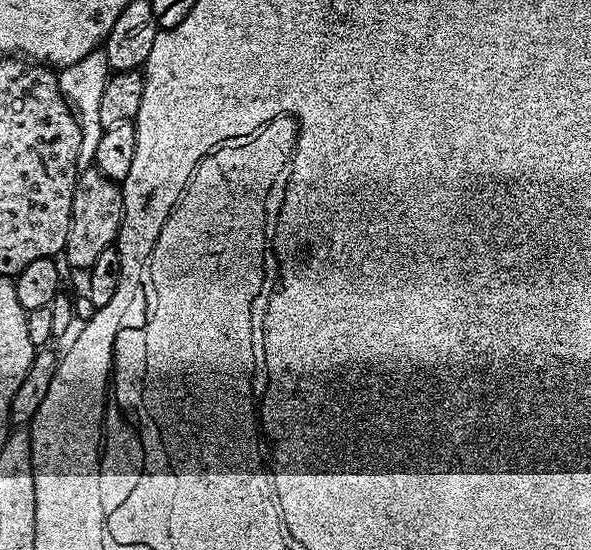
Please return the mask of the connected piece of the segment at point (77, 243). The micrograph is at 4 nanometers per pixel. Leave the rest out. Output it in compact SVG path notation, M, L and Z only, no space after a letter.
M94 166L77 175L72 203L72 221L68 231L68 241L63 250L73 270L92 268L94 262L98 262L98 254L115 245L123 213L124 194L117 181L106 178L106 174L102 174Z

